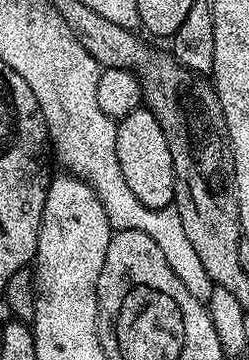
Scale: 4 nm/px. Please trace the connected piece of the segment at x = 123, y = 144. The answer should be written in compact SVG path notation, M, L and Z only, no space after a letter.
M139 106L136 111L118 120L117 161L121 161L121 173L141 205L149 205L149 209L161 209L174 204L173 153L169 153L169 141L165 141L165 133L161 133L157 117L146 106Z

